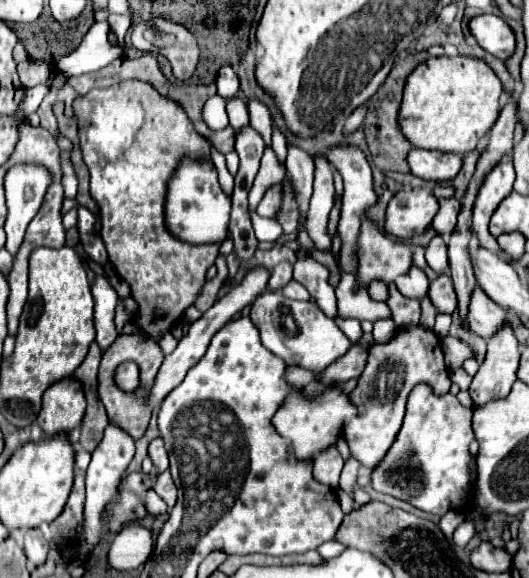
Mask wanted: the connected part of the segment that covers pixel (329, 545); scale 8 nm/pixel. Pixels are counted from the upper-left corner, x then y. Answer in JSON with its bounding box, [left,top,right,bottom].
[318,540,344,558]

